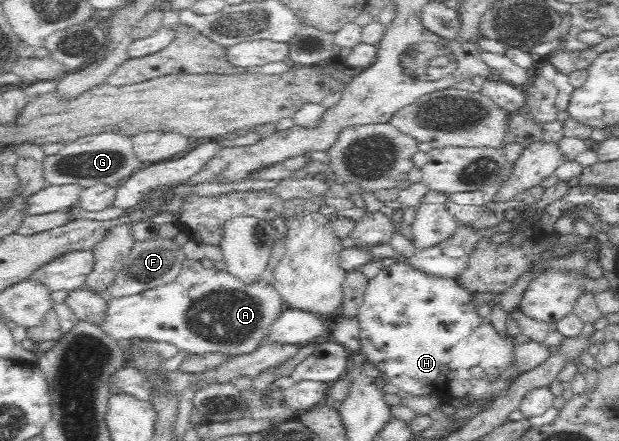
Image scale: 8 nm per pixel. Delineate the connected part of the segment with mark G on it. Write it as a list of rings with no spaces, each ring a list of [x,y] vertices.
[[[103,132],[67,142],[64,149],[57,150],[53,155],[45,158],[43,169],[46,184],[73,183],[82,187],[92,183],[104,183],[108,186],[114,186],[116,182],[121,184],[148,165],[136,158],[133,143],[133,137],[124,136],[119,132]]]

